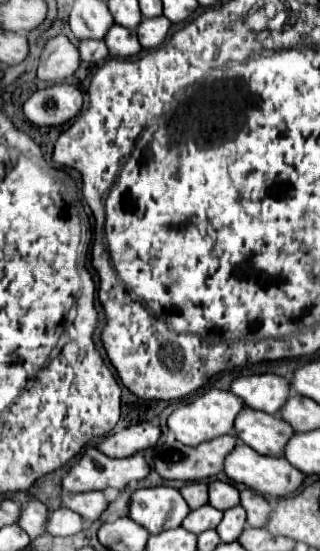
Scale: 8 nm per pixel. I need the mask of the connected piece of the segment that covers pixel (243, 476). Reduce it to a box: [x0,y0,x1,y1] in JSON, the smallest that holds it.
[224,442,304,496]

